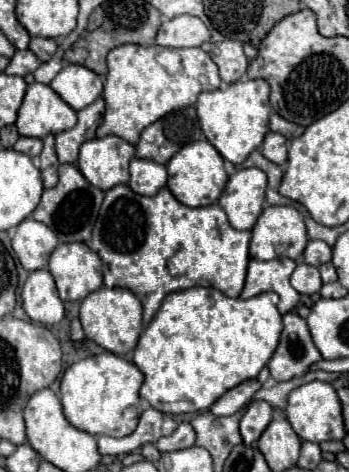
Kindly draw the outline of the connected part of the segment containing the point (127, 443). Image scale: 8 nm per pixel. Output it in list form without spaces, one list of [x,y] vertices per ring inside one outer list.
[[[149,406],[139,416],[139,424],[131,434],[123,438],[99,436],[97,438],[99,452],[101,454],[129,454],[149,442],[157,442],[159,438],[173,434],[175,428],[177,428],[177,422],[169,414],[163,414]]]

